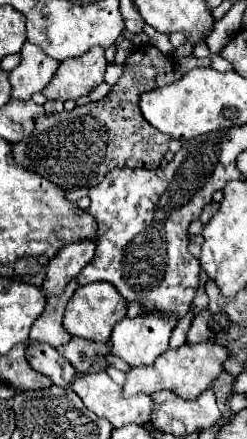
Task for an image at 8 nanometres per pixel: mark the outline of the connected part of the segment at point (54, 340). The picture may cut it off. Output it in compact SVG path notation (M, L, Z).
M72 279L62 295L54 295L54 297L46 297L46 309L42 311L42 315L34 321L32 331L30 331L30 339L28 343L34 341L46 341L52 347L60 347L64 343L68 343L72 339L72 335L64 329L62 319L64 319L64 307L70 301L72 293L78 289L78 281Z

